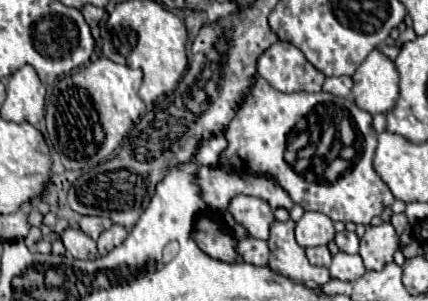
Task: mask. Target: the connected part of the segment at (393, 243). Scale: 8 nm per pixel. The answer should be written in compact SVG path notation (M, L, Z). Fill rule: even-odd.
M392 224L368 226L360 238L360 258L364 260L366 270L382 270L392 262L394 252L398 250L400 238L396 236Z

